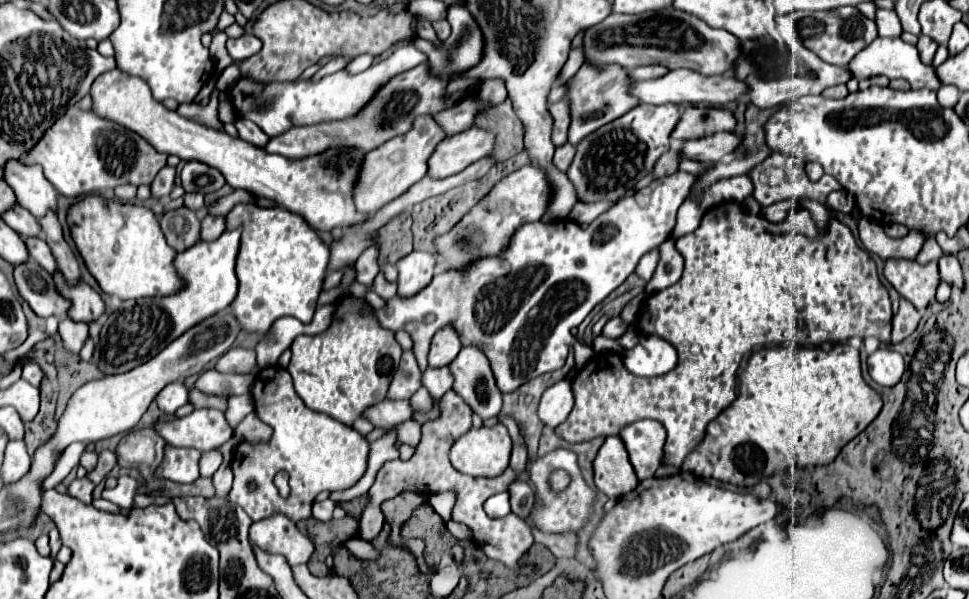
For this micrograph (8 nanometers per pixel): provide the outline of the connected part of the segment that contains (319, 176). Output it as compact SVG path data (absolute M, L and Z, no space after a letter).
M118 68L108 70L94 80L92 98L92 110L98 116L138 132L158 152L176 154L182 160L196 160L218 168L232 188L246 190L258 198L274 200L278 206L300 214L316 230L330 232L334 228L352 228L372 218L372 214L362 214L354 206L354 190L366 154L362 148L330 148L300 160L268 154L264 148L234 138L224 130L208 128L196 120L184 118L174 110L164 108L152 98L152 92L144 80L124 74Z

